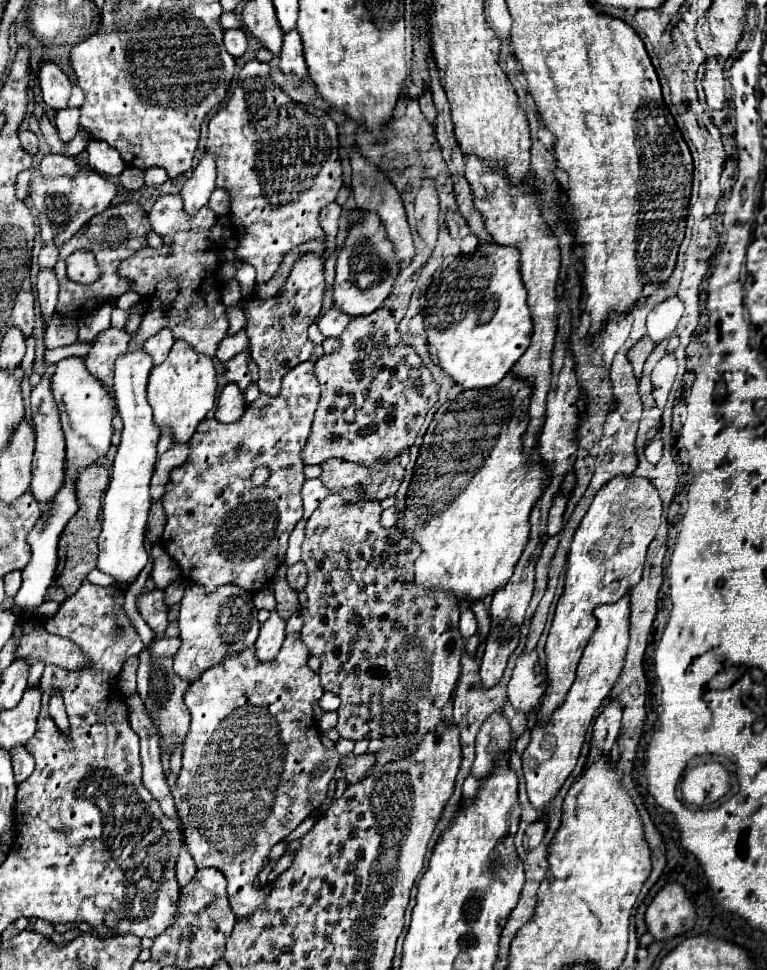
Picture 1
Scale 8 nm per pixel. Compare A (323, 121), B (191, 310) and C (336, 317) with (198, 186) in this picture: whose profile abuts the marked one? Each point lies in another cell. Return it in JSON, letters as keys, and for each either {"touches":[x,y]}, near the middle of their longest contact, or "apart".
{"A":{"touches":[215,166]},"B":{"touches":[185,209]},"C":"apart"}

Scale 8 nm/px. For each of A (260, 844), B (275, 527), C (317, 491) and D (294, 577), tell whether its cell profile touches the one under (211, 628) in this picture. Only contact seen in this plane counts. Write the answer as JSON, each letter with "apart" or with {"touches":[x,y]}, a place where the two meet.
{"A":{"touches":[222,660]},"B":{"touches":[220,586]},"C":"apart","D":"apart"}

